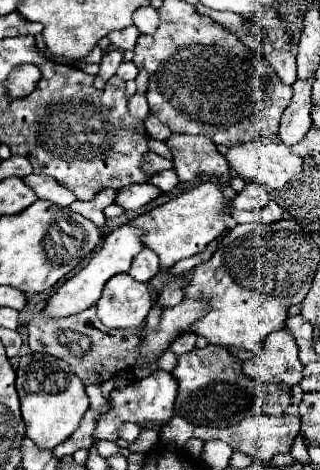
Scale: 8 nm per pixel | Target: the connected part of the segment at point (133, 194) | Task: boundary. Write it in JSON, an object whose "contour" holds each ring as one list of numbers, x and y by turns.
{"contour":[[142,183,142,185,132,185,132,187,124,187,116,193,116,203,122,207,122,209,140,209,144,207,146,203,150,203,152,199,156,199,160,195,160,189,148,185,148,183]]}

